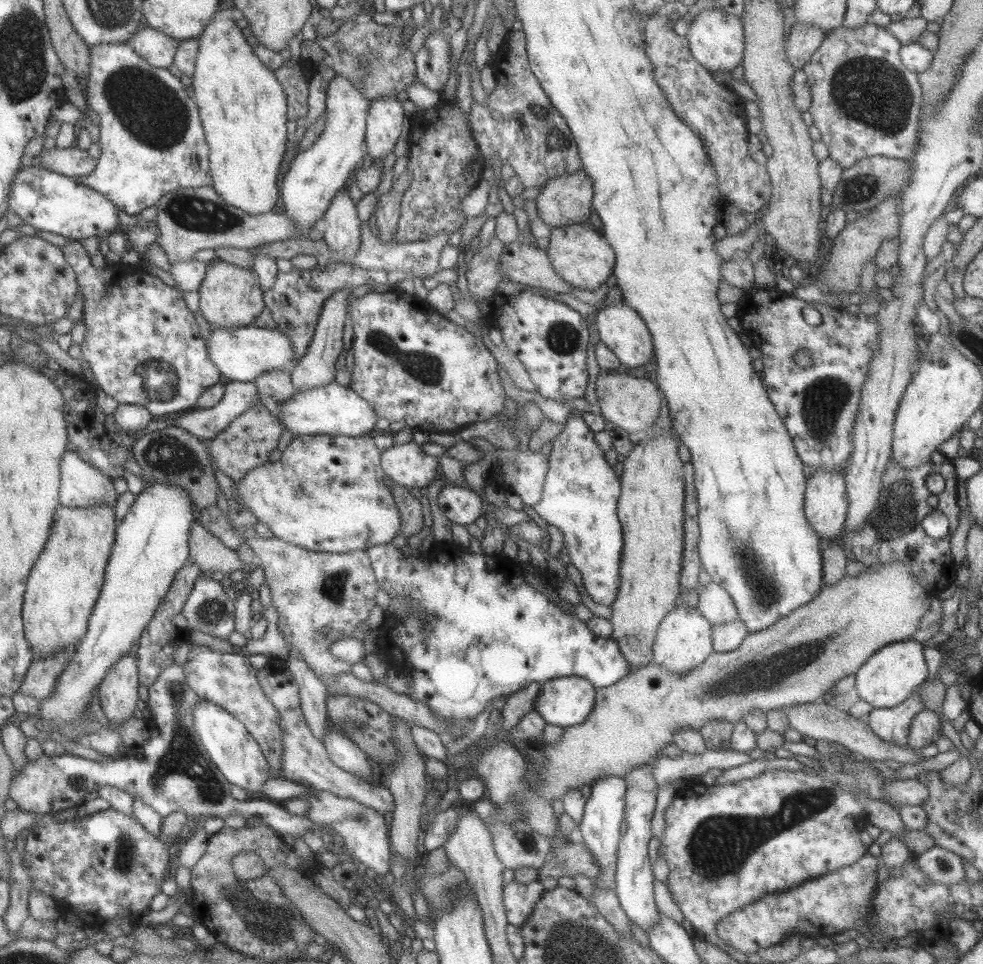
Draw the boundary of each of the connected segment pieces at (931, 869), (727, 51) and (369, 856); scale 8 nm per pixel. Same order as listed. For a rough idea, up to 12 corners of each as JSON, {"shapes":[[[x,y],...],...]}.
{"shapes":[[[933,845],[916,867],[937,885],[964,880],[960,856]],[[712,8],[693,17],[685,37],[709,73],[742,61],[737,15]],[[308,788],[305,817],[358,865],[390,872],[388,823],[349,798]]]}

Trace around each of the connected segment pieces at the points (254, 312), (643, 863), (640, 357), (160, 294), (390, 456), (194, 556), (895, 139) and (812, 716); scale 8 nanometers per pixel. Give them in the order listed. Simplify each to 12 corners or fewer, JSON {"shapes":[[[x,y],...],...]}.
{"shapes":[[[213,258],[197,289],[210,329],[251,325],[263,310],[251,275]],[[663,751],[625,775],[625,834],[614,892],[629,922],[647,933],[654,904],[647,842]],[[623,302],[595,314],[599,341],[621,369],[649,362],[653,342]],[[62,253],[98,388],[152,417],[222,380],[181,292]],[[409,441],[381,452],[393,483],[420,493],[439,457]],[[191,523],[188,561],[201,572],[243,568],[235,551]],[[836,25],[803,65],[842,169],[914,154],[922,94],[900,42]],[[833,703],[785,710],[790,728],[860,758],[918,764],[918,750],[881,740]]]}

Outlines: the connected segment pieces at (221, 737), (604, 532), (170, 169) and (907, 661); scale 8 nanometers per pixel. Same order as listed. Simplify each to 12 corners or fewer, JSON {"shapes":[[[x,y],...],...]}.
{"shapes":[[[198,699],[202,749],[228,785],[261,793],[269,767],[232,714]],[[579,414],[551,441],[532,508],[587,596],[620,583],[619,476]],[[128,43],[90,47],[100,156],[78,177],[139,215],[211,186],[193,97]],[[925,643],[879,647],[854,674],[873,709],[903,702],[927,679]]]}

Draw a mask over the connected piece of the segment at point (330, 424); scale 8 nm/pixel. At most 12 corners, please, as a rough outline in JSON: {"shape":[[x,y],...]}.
{"shape":[[335,381],[298,390],[277,422],[293,435],[373,433],[377,416]]}

